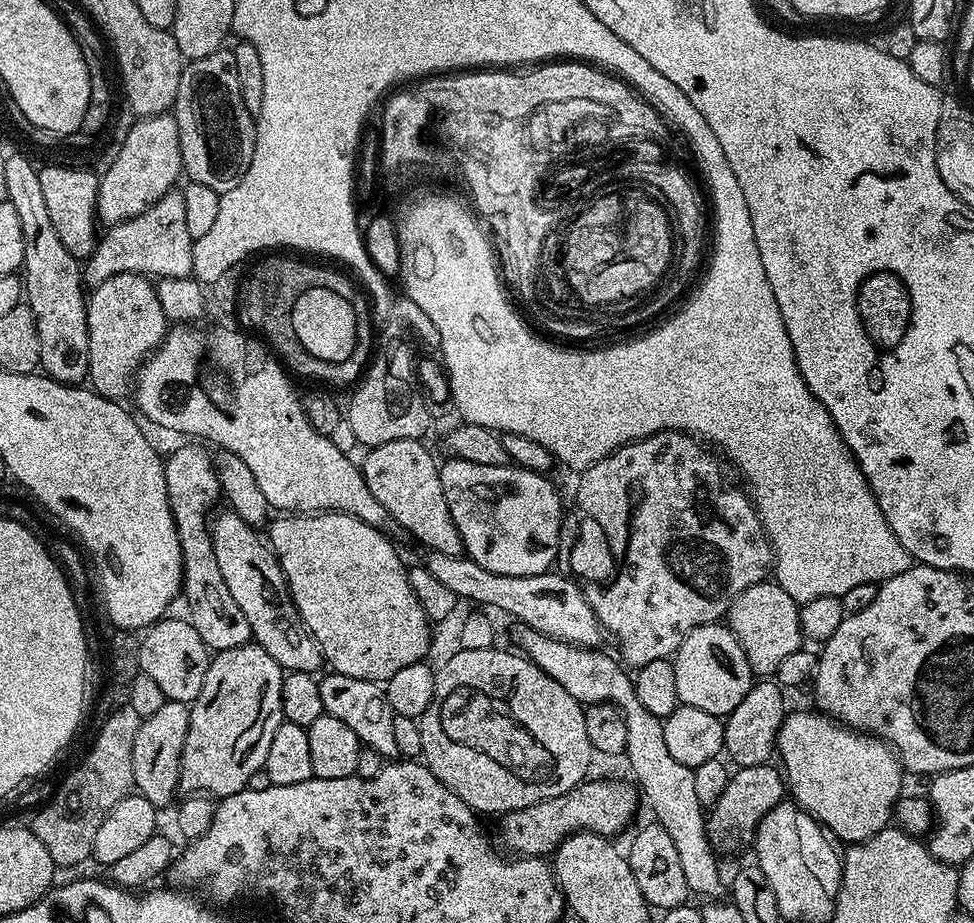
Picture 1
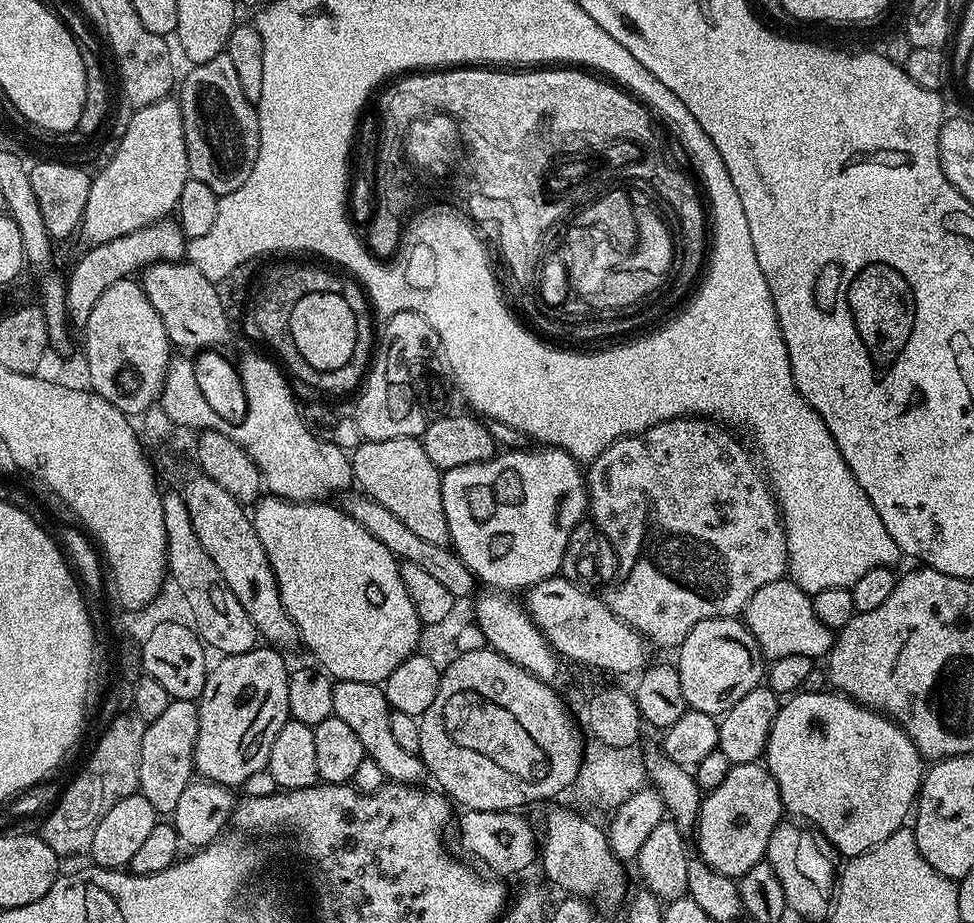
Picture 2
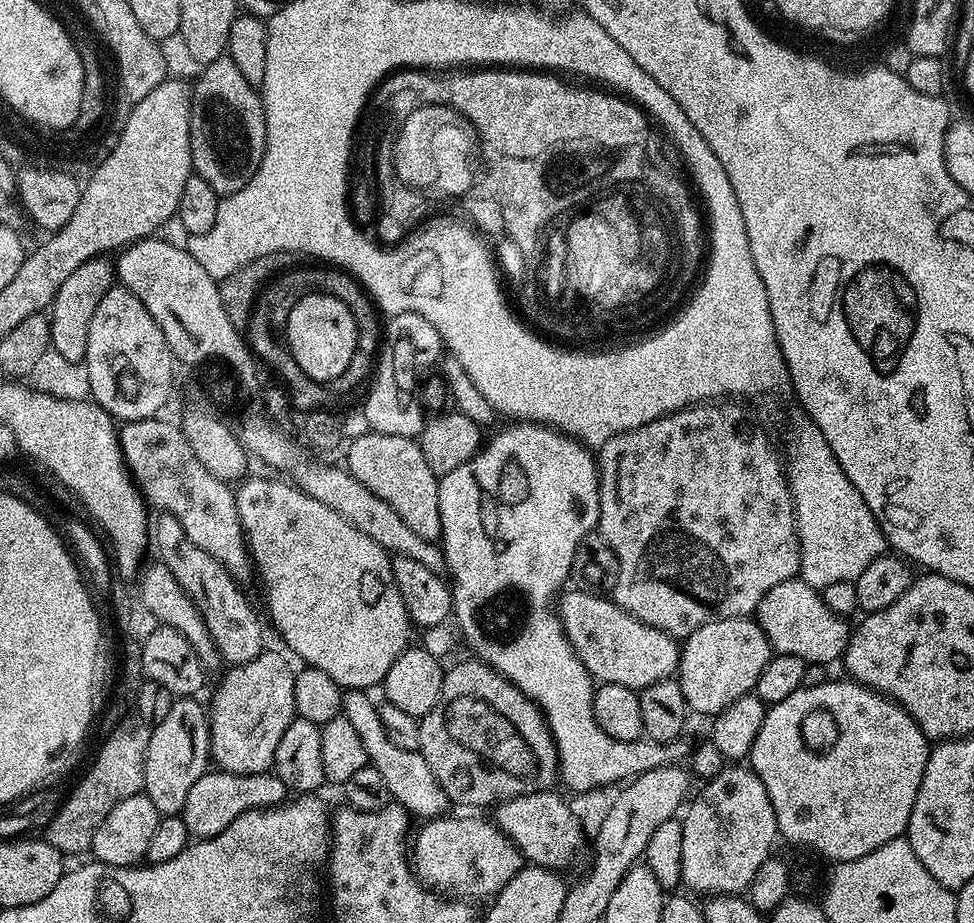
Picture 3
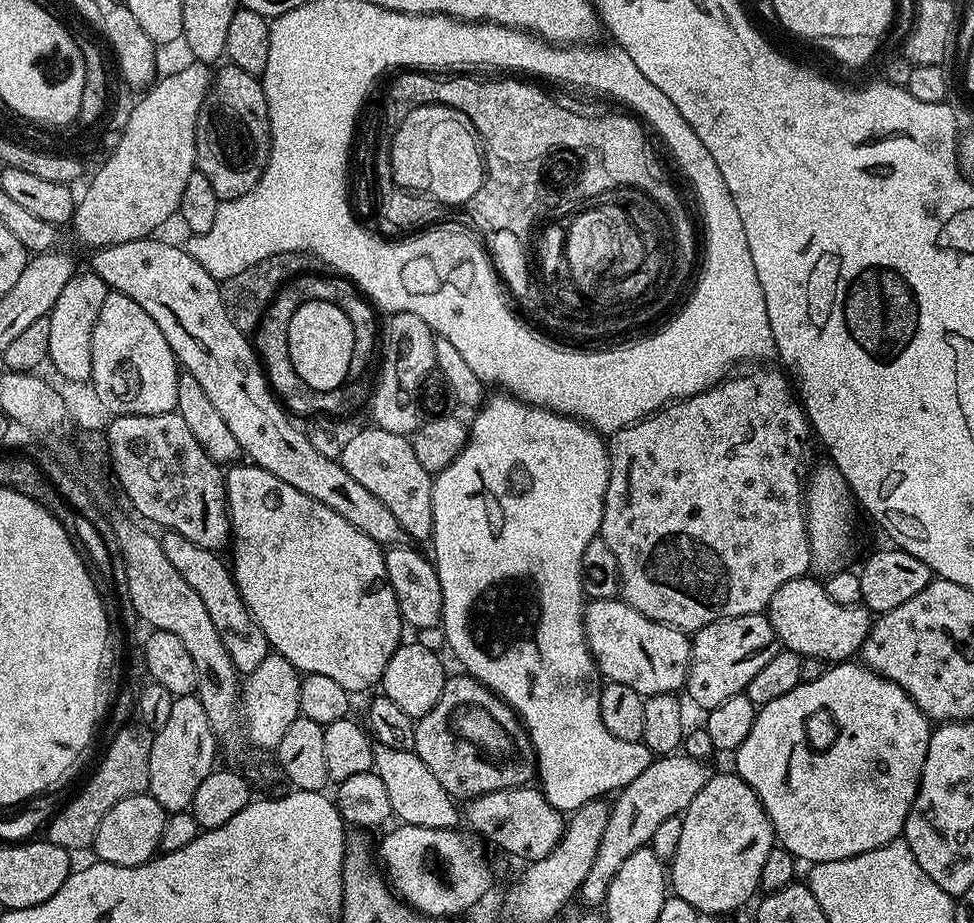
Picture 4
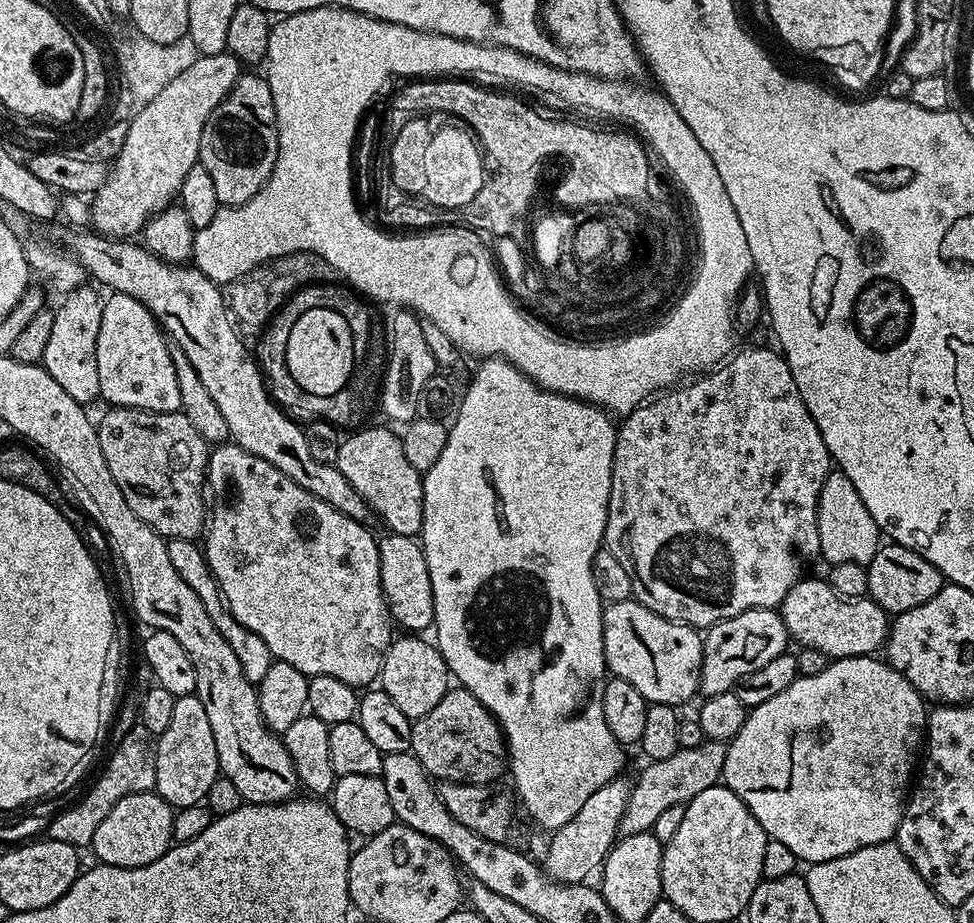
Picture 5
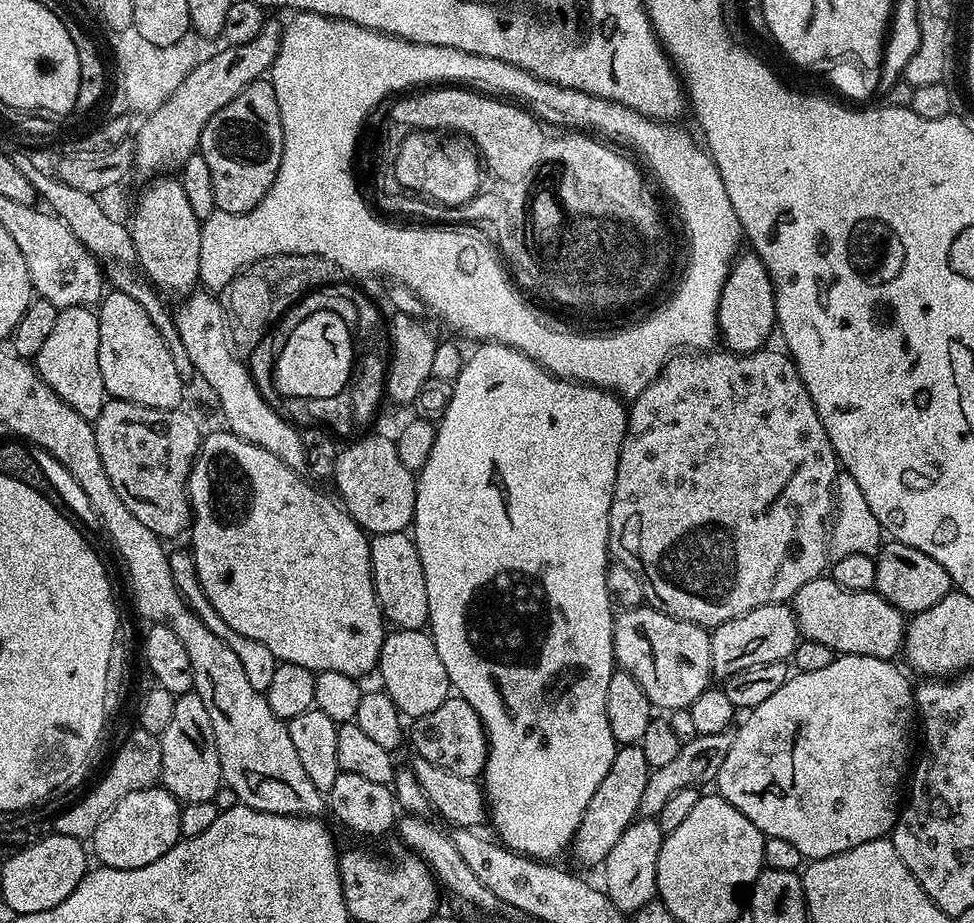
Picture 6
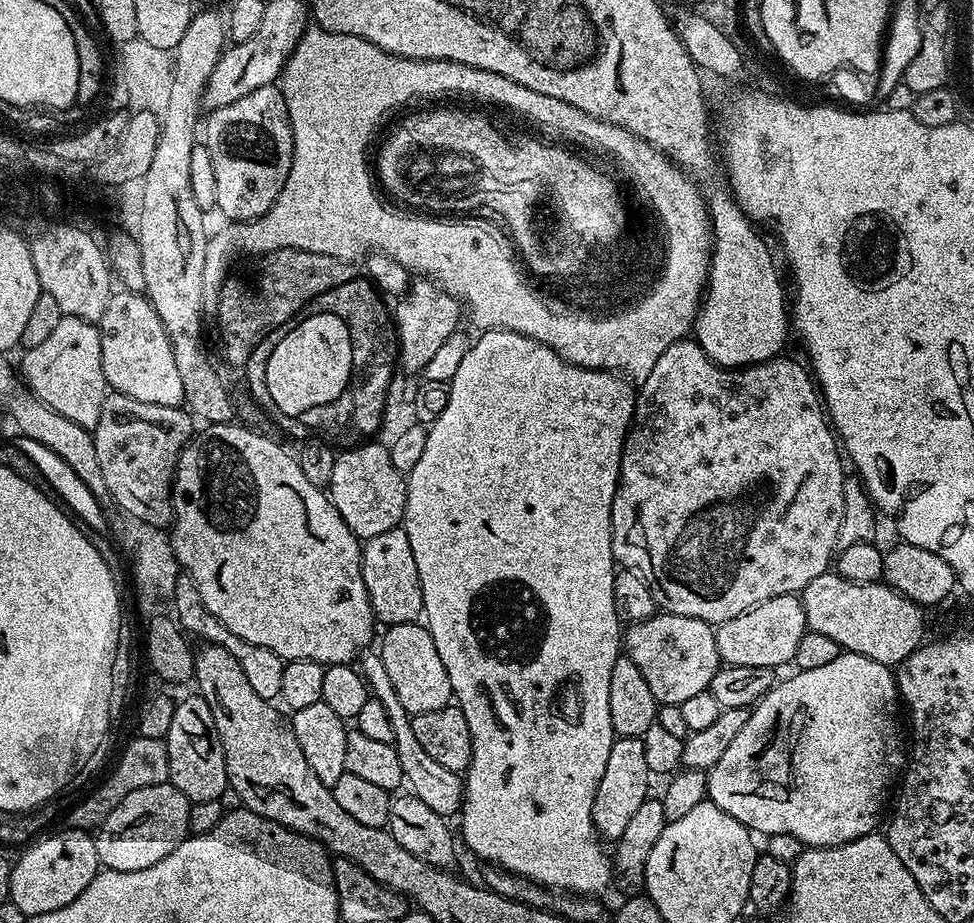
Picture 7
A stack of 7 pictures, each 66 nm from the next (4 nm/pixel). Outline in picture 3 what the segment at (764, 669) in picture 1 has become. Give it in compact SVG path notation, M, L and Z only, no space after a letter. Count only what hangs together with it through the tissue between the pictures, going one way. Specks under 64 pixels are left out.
M793 578L786 582L782 582L778 586L774 586L774 590L770 590L765 594L764 600L760 603L760 607L758 609L758 623L760 627L763 628L764 637L767 638L769 645L771 645L771 647L781 656L797 656L809 664L824 664L828 666L832 664L831 660L839 661L841 657L843 657L844 650L848 647L848 638L850 635L849 625L844 625L844 622L846 622L845 617L843 615L836 615L833 613L831 609L828 608L826 602L821 596L821 593L817 591L817 589L811 588L810 585L799 578Z

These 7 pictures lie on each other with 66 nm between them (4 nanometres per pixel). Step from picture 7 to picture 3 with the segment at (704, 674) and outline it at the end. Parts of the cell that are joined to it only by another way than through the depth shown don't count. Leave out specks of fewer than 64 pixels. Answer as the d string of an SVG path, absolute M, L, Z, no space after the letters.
M565 591L559 597L560 624L572 643L572 649L576 651L576 657L584 663L593 681L643 690L654 682L669 679L679 669L682 648L667 632L635 620L630 613L623 612L603 595L571 591Z

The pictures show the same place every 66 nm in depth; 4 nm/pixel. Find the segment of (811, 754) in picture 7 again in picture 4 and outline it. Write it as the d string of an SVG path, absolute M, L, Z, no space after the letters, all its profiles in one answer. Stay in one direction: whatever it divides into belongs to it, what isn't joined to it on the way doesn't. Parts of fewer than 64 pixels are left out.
M836 662L814 682L800 683L790 694L782 694L782 698L774 698L774 702L763 705L757 711L756 721L746 734L746 742L734 753L736 759L735 775L740 776L756 791L757 798L766 810L768 820L772 824L772 831L779 847L785 848L797 861L808 860L809 865L830 862L831 860L845 860L863 852L886 846L892 840L901 839L904 823L910 814L910 806L916 797L920 785L922 766L926 762L926 750L930 746L933 725L920 707L894 682L873 672L871 668L860 662Z

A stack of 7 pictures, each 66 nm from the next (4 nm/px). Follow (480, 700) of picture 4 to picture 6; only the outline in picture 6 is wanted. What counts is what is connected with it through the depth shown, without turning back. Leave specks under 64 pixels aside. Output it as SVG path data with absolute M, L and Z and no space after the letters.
M455 694L449 695L438 710L430 710L430 714L417 716L411 721L410 744L416 747L415 755L426 758L426 762L434 762L434 766L442 766L442 770L450 770L450 774L458 774L458 778L476 780L488 761L488 736L482 722L474 706Z

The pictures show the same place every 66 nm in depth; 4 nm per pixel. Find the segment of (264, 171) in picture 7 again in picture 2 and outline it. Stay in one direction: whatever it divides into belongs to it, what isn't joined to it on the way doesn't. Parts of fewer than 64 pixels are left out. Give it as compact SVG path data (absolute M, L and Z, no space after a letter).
M221 54L210 58L210 62L193 64L192 69L182 77L178 99L184 118L189 177L198 182L206 182L206 186L210 186L210 190L218 194L238 190L238 186L242 186L242 182L250 178L250 170L254 170L254 162L258 158L260 117L257 105L248 100L242 90L234 62L230 62L227 54Z

